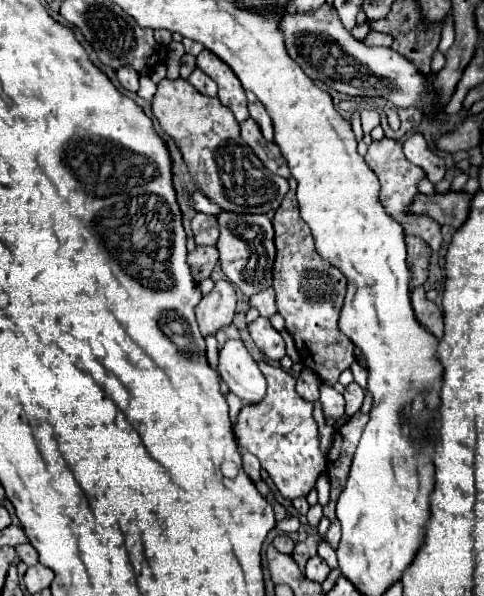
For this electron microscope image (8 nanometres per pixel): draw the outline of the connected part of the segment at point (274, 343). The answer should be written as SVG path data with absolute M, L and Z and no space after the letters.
M260 316L256 322L252 322L248 326L248 332L250 332L254 344L260 348L260 352L264 352L270 360L282 360L286 356L284 338L270 326L270 322L266 318Z

